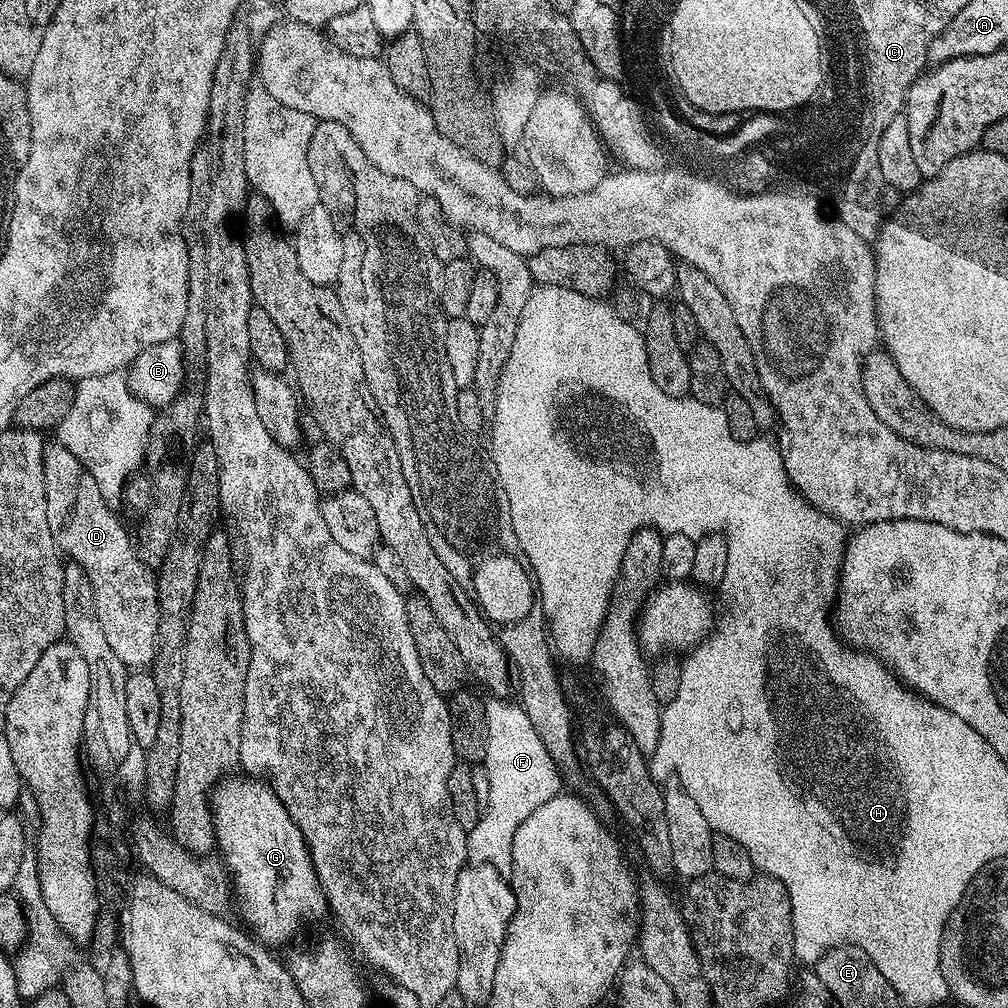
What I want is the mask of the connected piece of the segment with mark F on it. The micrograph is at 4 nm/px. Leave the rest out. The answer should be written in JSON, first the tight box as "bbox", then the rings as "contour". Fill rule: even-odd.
{"bbox":[468,698,561,878],"contour":[[[492,698],[484,705],[486,726],[488,727],[488,745],[483,766],[489,772],[489,802],[482,808],[480,821],[468,834],[469,861],[494,866],[500,875],[508,878],[512,875],[512,843],[514,834],[526,818],[550,798],[559,796],[561,769],[542,746],[542,738],[530,726],[530,718],[519,703],[508,698]]]}

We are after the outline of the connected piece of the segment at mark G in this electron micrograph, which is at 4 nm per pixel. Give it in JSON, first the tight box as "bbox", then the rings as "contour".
{"bbox":[210,774,329,946],"contour":[[[252,774],[236,775],[221,780],[213,788],[210,797],[216,848],[224,867],[228,869],[235,903],[240,903],[240,912],[249,924],[247,927],[251,935],[268,946],[284,944],[299,930],[300,920],[320,920],[324,912],[326,916],[329,911],[328,899],[318,882],[318,874],[308,853],[308,844],[272,785]]]}

